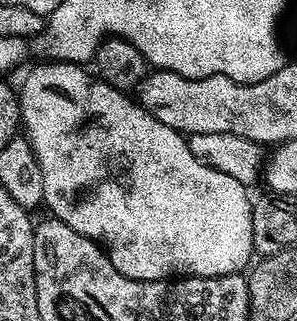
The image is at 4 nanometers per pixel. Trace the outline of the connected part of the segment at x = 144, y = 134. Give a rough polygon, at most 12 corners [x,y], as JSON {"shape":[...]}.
{"shape":[[73,62],[18,87],[46,209],[129,280],[248,269],[248,187]]}

